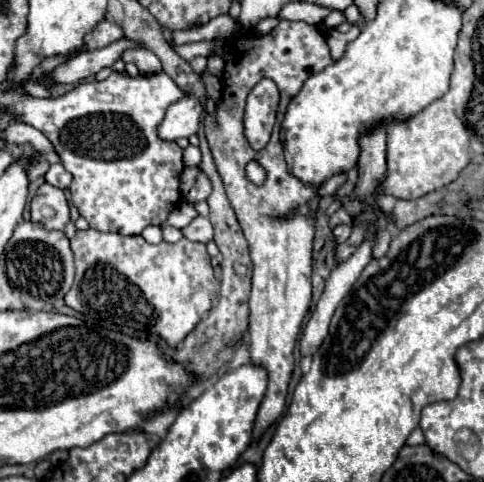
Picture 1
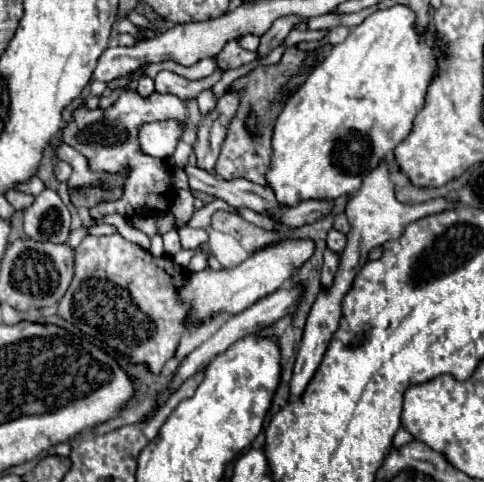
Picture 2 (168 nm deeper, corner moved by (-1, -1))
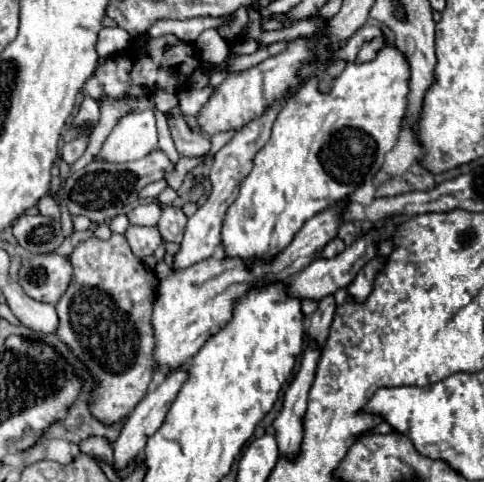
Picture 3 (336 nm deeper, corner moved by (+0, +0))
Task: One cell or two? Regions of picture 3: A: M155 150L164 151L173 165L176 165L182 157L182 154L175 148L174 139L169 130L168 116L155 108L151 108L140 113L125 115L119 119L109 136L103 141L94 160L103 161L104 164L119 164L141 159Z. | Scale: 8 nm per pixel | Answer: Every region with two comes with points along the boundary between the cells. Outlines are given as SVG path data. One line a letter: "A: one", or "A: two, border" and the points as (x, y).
A: two, border (155, 109), (153, 112), (157, 136), (156, 147), (158, 149)

